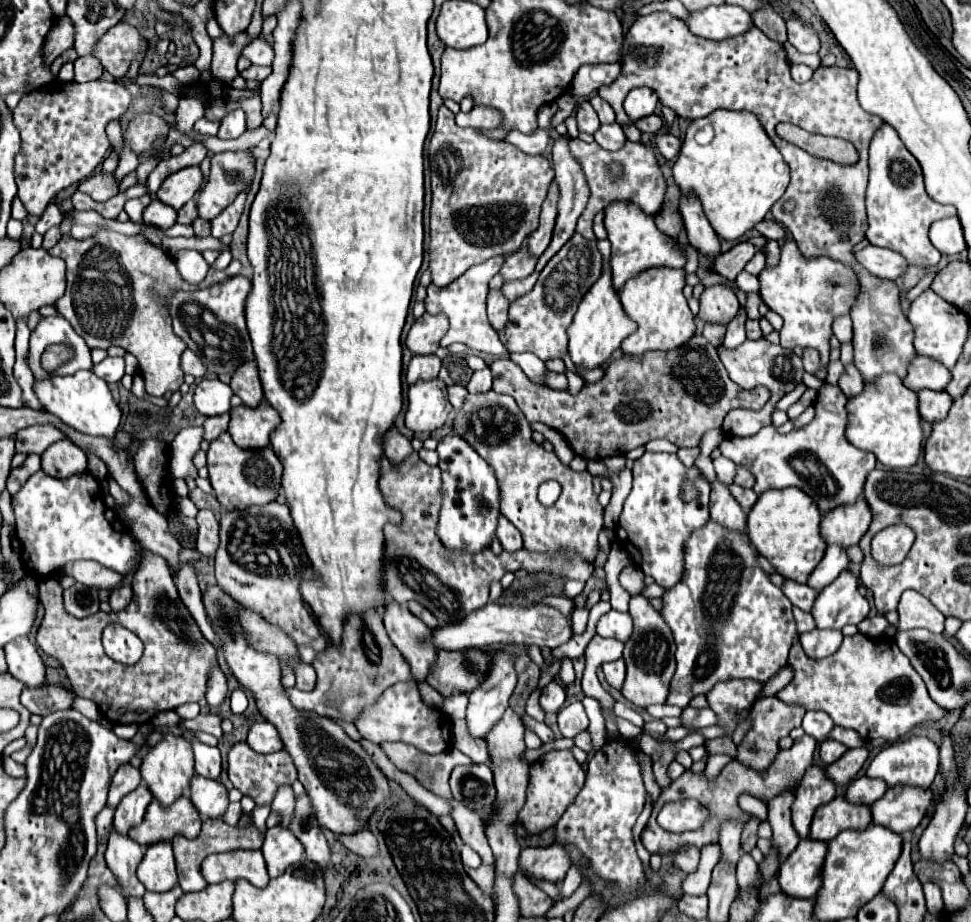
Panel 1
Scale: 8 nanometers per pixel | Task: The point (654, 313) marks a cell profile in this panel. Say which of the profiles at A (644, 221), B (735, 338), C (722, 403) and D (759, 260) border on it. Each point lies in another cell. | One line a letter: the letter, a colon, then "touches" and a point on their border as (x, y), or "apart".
A: touches (647, 269)
B: apart
C: touches (656, 349)
D: apart

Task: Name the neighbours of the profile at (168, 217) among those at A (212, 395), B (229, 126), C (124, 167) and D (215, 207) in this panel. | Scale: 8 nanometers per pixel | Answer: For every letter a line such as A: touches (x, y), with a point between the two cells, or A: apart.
A: apart
B: apart
C: apart
D: apart

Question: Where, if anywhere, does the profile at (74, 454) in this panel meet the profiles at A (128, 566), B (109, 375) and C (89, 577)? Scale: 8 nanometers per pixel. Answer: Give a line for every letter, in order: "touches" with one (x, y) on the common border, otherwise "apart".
A: touches (61, 478)
B: apart
C: apart

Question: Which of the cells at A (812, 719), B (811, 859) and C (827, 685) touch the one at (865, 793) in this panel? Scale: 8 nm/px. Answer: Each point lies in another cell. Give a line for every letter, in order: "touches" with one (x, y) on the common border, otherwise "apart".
A: apart
B: apart
C: apart

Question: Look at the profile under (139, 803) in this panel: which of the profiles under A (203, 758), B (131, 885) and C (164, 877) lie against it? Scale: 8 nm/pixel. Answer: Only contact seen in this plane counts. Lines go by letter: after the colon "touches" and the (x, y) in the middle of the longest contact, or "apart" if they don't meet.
A: apart
B: touches (119, 832)
C: apart

